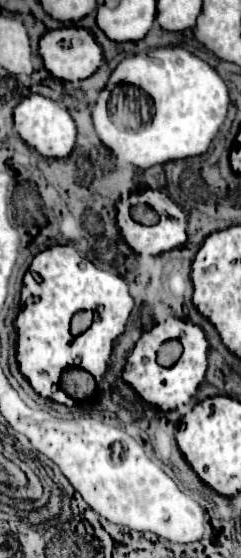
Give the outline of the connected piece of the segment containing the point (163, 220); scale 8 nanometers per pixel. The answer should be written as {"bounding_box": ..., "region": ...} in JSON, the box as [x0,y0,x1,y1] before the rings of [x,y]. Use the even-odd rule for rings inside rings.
{"bounding_box":[118,188,186,254],"region":[[[144,188],[140,194],[138,194],[138,200],[148,204],[152,210],[156,210],[158,214],[158,224],[154,226],[142,226],[134,220],[126,220],[126,218],[118,218],[118,228],[120,228],[120,234],[122,238],[126,240],[126,244],[130,244],[130,248],[136,252],[136,254],[162,254],[162,252],[168,252],[168,250],[174,250],[178,246],[182,246],[186,242],[186,214],[180,210],[180,206],[170,200],[168,194],[160,192],[160,190],[150,190],[150,188]]]}

